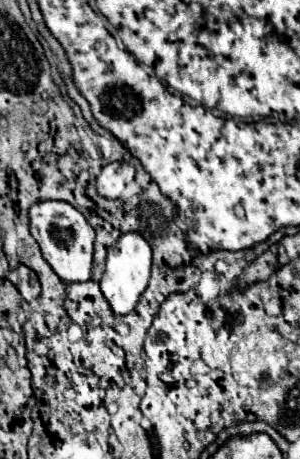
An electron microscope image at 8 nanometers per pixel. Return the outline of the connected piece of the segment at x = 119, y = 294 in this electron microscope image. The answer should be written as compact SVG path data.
M137 233L121 235L121 239L107 253L105 273L101 277L101 293L107 299L107 303L115 315L127 315L135 309L141 293L147 289L149 273L151 273L151 247L149 247L149 243Z

